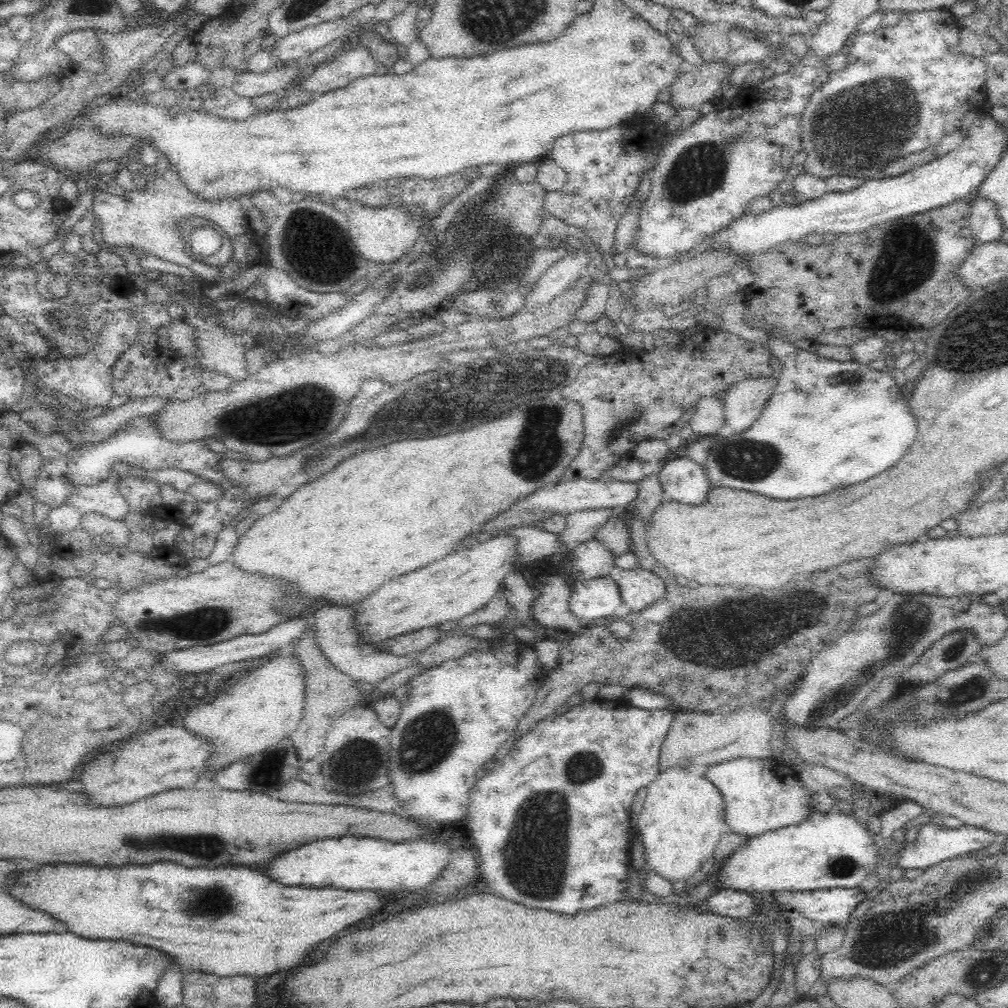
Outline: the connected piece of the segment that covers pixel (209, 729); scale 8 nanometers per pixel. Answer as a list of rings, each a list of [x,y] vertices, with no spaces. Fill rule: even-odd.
[[[274,654],[268,658],[272,660],[248,672],[212,704],[200,704],[188,710],[188,714],[182,718],[186,730],[196,732],[198,736],[206,736],[214,742],[214,756],[204,776],[210,778],[214,772],[228,766],[230,762],[242,756],[262,752],[297,730],[303,717],[306,671],[302,664],[298,664],[298,659],[294,655],[276,658]]]

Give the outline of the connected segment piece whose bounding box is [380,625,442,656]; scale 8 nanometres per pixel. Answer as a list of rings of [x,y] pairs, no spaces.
[[[439,626],[426,627],[420,630],[394,636],[392,638],[380,641],[380,651],[388,651],[397,656],[407,656],[413,653],[420,653],[429,644],[440,639],[442,631]]]

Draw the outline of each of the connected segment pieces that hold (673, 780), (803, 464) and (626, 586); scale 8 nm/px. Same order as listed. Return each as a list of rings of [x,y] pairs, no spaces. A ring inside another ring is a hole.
[[[672,766],[659,772],[648,786],[644,808],[633,822],[644,847],[646,870],[653,870],[680,888],[704,875],[718,840],[731,831],[725,821],[722,793],[704,775],[693,774],[688,767]]]
[[[768,333],[768,337],[766,348],[771,352],[771,356],[776,356],[783,364],[781,373],[777,376],[778,384],[776,384],[774,395],[770,396],[762,411],[762,416],[754,424],[751,424],[750,428],[747,428],[744,432],[733,433],[729,437],[714,437],[715,444],[710,448],[703,464],[707,479],[712,487],[756,492],[756,494],[770,496],[770,498],[776,498],[776,500],[794,500],[794,498],[806,498],[806,496],[820,496],[820,494],[826,494],[830,490],[838,488],[838,486],[850,486],[850,484],[856,484],[856,482],[864,482],[864,480],[880,474],[882,470],[894,466],[901,459],[906,449],[910,448],[913,443],[918,432],[918,425],[907,405],[907,400],[904,399],[900,386],[890,376],[890,370],[878,370],[875,365],[860,364],[858,361],[851,359],[818,356],[813,349],[800,349],[781,336]]]
[[[642,567],[622,570],[617,581],[623,611],[639,612],[660,601],[666,594],[664,581],[651,570]]]

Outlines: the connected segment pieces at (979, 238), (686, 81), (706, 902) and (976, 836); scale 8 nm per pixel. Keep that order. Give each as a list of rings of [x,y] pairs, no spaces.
[[[977,195],[970,198],[970,202],[970,230],[976,244],[998,241],[1003,228],[995,204]]]
[[[725,60],[704,61],[692,66],[685,74],[679,74],[668,87],[670,105],[678,111],[699,109],[706,101],[712,100],[716,90],[725,78],[728,78],[735,66],[728,66]]]
[[[723,889],[700,901],[702,909],[709,910],[720,916],[730,916],[734,919],[744,919],[753,915],[757,910],[756,898],[742,891]]]
[[[923,823],[918,830],[918,856],[900,856],[900,868],[926,869],[944,860],[987,848],[1000,837],[993,832],[972,826],[959,828]]]

